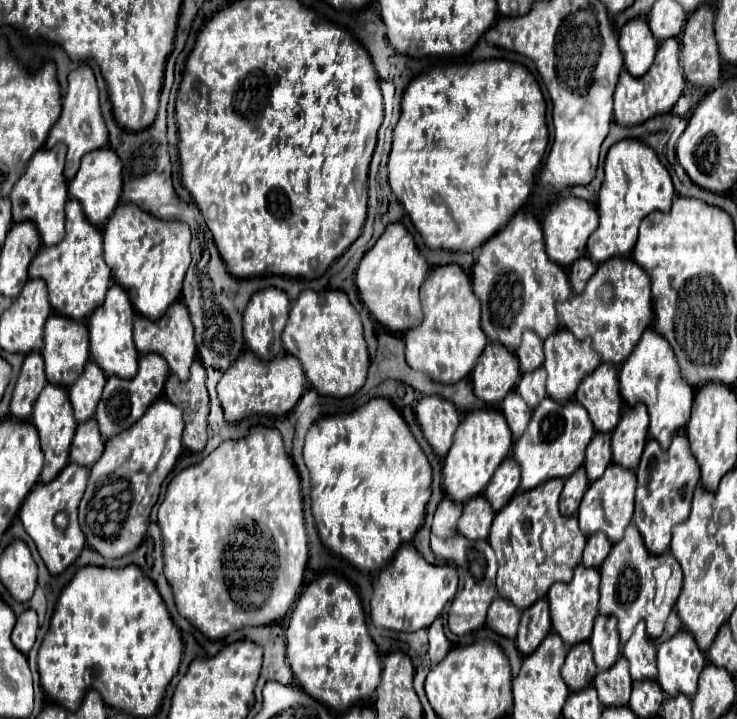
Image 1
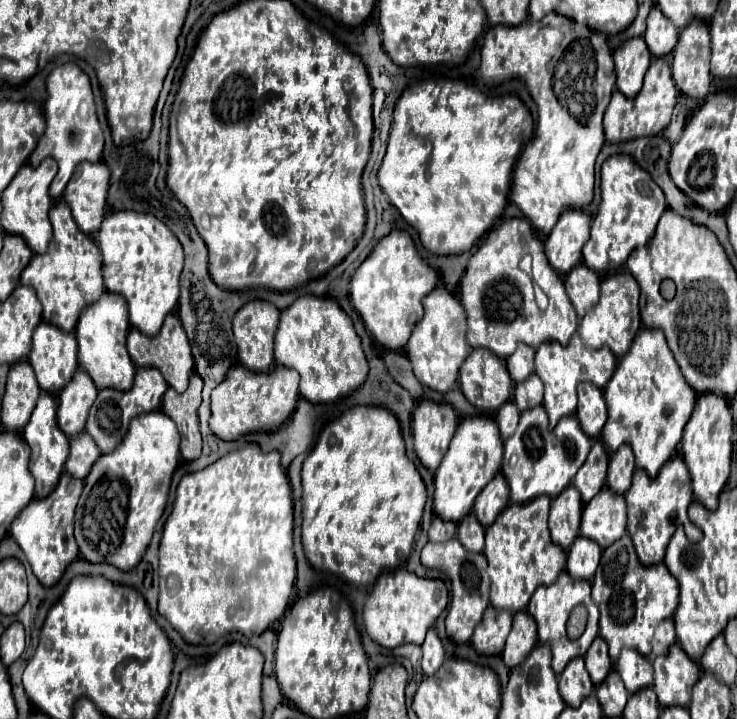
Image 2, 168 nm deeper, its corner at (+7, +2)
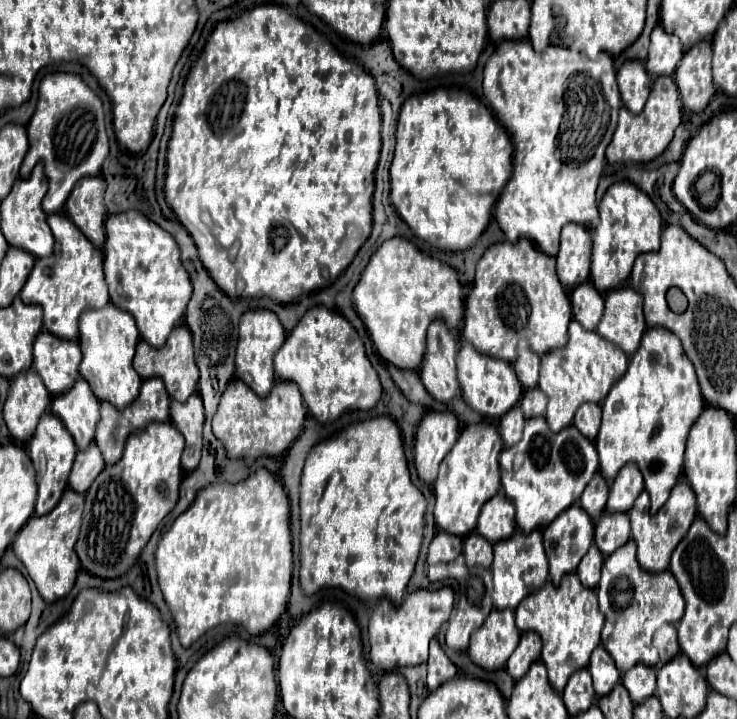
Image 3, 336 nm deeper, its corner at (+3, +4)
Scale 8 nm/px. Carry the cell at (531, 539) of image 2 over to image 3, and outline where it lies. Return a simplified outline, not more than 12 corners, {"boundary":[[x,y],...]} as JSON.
{"boundary":[[544,531],[494,543],[494,607],[516,609],[548,579]]}

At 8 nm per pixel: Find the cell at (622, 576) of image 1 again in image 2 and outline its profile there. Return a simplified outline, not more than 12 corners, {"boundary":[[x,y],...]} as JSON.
{"boundary":[[630,535],[602,551],[592,581],[598,637],[618,661],[648,657],[678,607],[664,563],[644,567]]}

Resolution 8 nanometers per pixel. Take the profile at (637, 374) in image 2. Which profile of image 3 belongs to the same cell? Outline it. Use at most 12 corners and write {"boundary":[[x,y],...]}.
{"boundary":[[648,327],[602,401],[602,475],[636,461],[658,511],[704,399],[678,337]]}

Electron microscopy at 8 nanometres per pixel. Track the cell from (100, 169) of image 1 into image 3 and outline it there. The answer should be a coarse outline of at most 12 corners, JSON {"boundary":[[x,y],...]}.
{"boundary":[[100,175],[76,183],[66,213],[98,249],[106,239]]}

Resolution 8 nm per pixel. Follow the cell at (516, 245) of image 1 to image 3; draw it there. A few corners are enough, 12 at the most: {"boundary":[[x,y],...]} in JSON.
{"boundary":[[520,237],[476,265],[462,337],[514,363],[566,345],[556,259]]}

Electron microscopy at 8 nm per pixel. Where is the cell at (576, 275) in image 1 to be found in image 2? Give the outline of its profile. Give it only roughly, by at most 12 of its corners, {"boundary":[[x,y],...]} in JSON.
{"boundary":[[578,265],[566,275],[566,293],[578,317],[598,303],[598,273]]}

